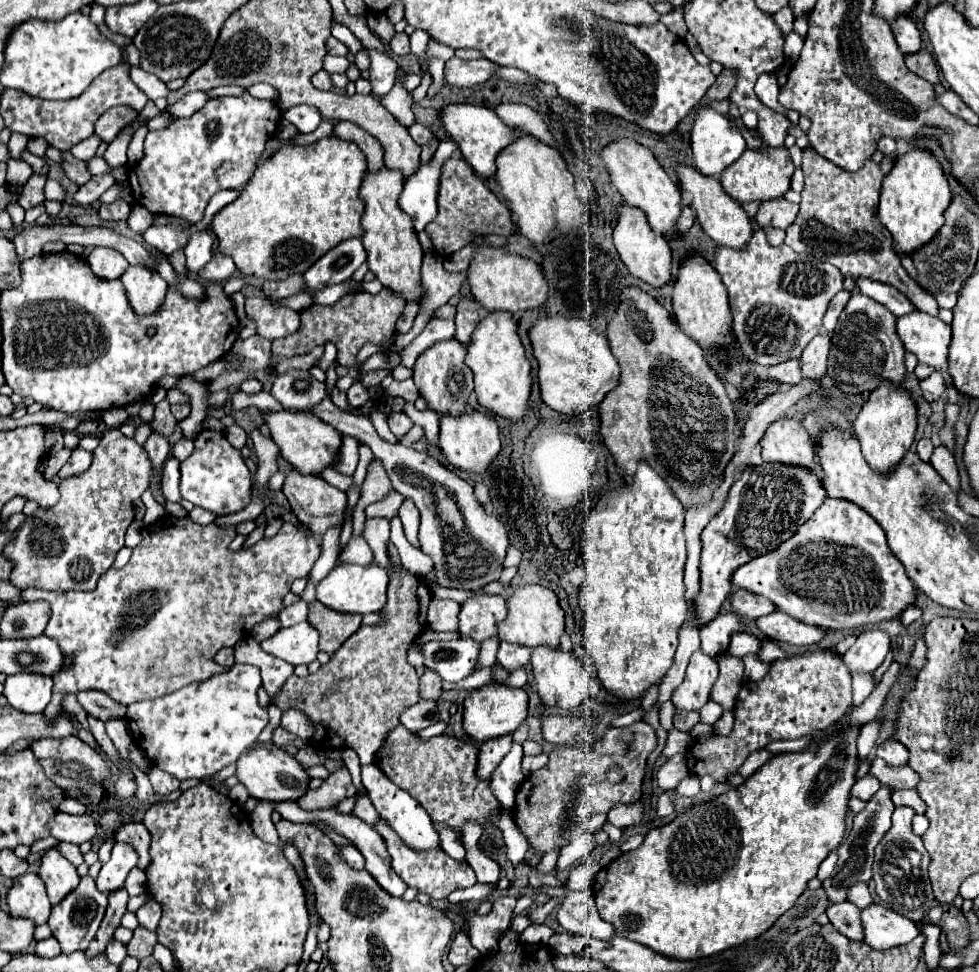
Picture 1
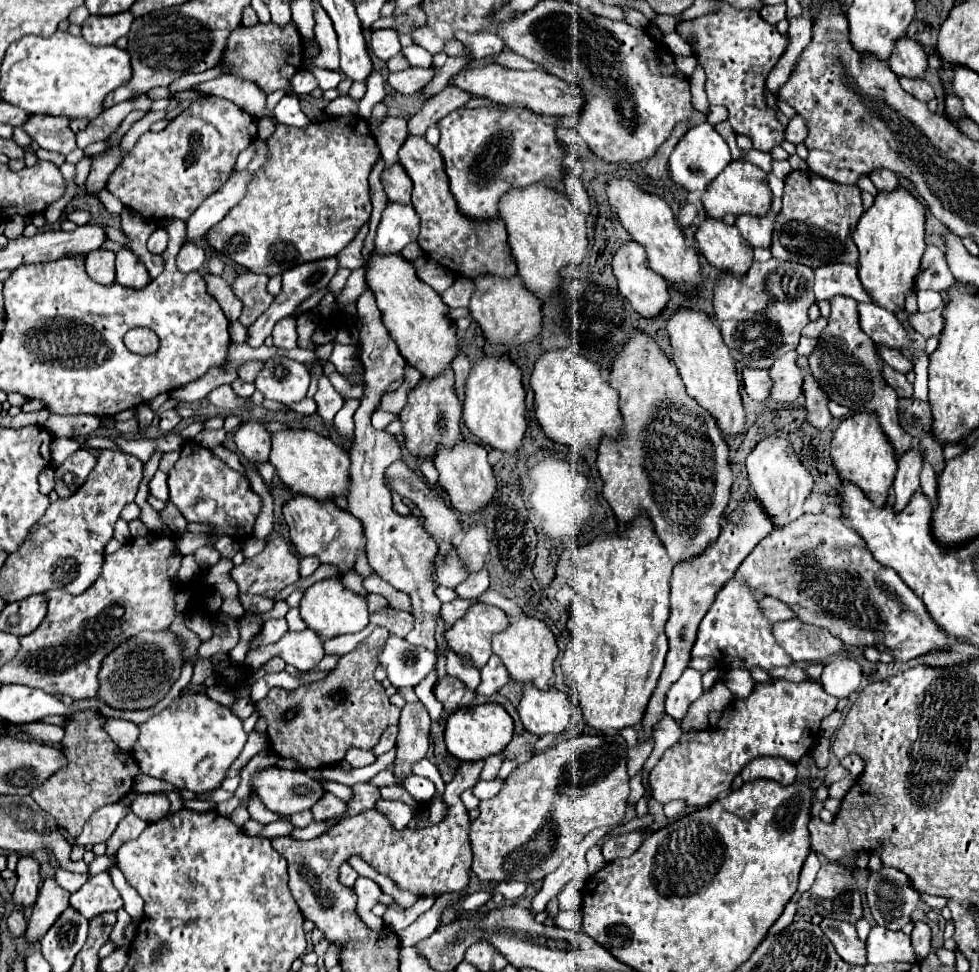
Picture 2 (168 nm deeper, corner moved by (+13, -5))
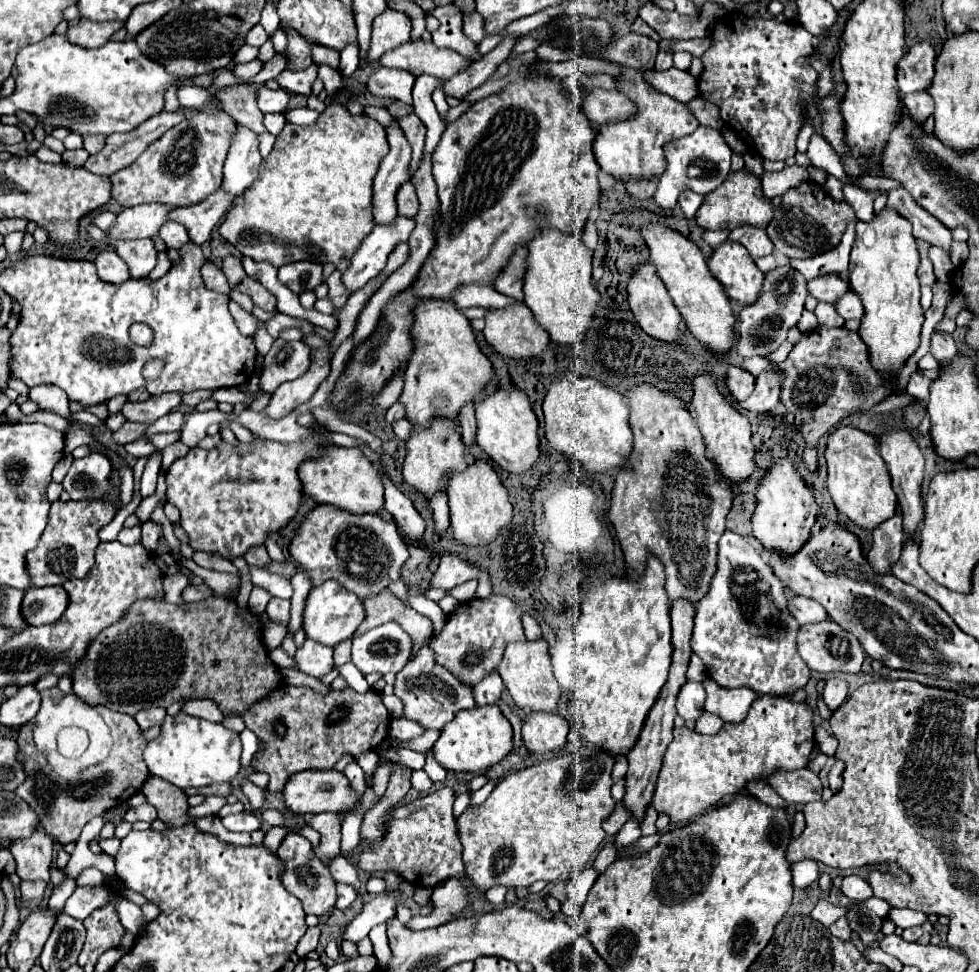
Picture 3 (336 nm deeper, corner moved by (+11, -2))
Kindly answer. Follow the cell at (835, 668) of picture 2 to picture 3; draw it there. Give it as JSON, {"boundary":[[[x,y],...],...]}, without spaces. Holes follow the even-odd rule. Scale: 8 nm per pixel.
{"boundary":[[[831,678],[831,680],[827,680],[827,684],[825,684],[823,700],[825,700],[825,704],[827,704],[831,710],[837,710],[837,708],[847,700],[847,694],[849,694],[849,684],[847,684],[847,680],[843,680],[843,678]]]}

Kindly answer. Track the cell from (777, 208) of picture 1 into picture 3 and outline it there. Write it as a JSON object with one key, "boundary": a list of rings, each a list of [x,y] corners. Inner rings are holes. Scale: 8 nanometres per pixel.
{"boundary":[[[737,226],[729,234],[729,240],[741,242],[749,250],[749,254],[753,258],[767,256],[767,254],[773,252],[773,246],[771,246],[771,240],[767,238],[765,228],[757,228],[757,226]]]}

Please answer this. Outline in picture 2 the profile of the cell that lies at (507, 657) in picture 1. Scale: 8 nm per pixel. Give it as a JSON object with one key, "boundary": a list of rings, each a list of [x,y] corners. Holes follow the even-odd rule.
{"boundary":[[[491,655],[489,663],[481,669],[481,683],[477,687],[477,695],[489,697],[497,693],[507,681],[509,677],[505,677],[505,667],[501,665],[501,659],[497,655]]]}

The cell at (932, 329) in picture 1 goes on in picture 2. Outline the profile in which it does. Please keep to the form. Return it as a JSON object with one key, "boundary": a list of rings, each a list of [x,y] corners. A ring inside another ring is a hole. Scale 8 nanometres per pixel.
{"boundary":[[[857,303],[857,313],[859,313],[861,331],[865,331],[875,343],[887,347],[899,347],[899,349],[911,343],[909,333],[903,329],[903,325],[893,313],[869,303],[867,305]]]}

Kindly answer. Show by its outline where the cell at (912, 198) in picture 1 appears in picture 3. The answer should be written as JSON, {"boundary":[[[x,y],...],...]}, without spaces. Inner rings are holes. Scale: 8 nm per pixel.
{"boundary":[[[885,206],[871,222],[857,222],[857,234],[849,262],[849,284],[863,300],[865,318],[859,336],[869,346],[871,364],[877,370],[895,370],[919,348],[923,308],[919,304],[919,252],[913,226],[895,208]]]}

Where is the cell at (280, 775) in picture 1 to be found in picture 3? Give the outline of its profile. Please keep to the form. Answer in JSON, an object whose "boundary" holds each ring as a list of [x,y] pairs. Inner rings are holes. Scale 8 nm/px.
{"boundary":[[[305,770],[293,774],[283,786],[285,808],[295,814],[321,814],[321,812],[339,812],[343,814],[355,802],[355,792],[349,788],[349,782],[343,772],[337,770]]]}

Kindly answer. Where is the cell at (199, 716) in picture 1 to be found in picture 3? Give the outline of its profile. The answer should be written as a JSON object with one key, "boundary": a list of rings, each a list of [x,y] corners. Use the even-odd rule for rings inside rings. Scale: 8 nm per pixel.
{"boundary":[[[179,710],[175,716],[165,716],[161,734],[147,744],[143,758],[151,774],[175,784],[177,788],[203,788],[209,784],[231,782],[237,776],[241,768],[241,740],[237,732],[223,724],[213,724]]]}

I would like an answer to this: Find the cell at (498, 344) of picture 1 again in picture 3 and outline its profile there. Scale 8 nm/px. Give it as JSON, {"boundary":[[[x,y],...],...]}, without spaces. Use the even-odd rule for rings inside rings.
{"boundary":[[[499,388],[487,394],[475,410],[477,418],[477,444],[485,450],[485,454],[495,460],[503,470],[521,474],[527,472],[539,458],[539,436],[537,436],[537,416],[531,410],[531,402],[527,394],[513,388]]]}

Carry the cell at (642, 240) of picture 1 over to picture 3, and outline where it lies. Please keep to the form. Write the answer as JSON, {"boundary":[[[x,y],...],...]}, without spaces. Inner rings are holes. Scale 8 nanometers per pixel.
{"boundary":[[[645,262],[641,266],[635,268],[635,272],[631,274],[631,280],[629,280],[629,286],[627,286],[627,302],[631,304],[631,312],[635,316],[635,320],[639,322],[639,326],[649,334],[649,336],[655,336],[659,340],[667,340],[667,342],[673,342],[673,340],[679,340],[681,336],[681,314],[679,310],[673,306],[673,300],[671,296],[667,294],[661,278],[657,276],[657,270]]]}

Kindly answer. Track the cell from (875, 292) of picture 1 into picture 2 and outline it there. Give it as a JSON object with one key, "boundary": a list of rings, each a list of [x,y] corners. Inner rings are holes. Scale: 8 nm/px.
{"boundary":[[[829,263],[821,265],[815,271],[815,299],[831,299],[835,295],[853,297],[855,301],[869,301],[865,289],[861,289],[857,269],[849,263]]]}

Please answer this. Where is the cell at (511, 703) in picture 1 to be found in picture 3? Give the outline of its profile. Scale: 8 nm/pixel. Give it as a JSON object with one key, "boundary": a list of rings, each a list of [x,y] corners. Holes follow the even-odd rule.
{"boundary":[[[475,706],[475,710],[463,710],[441,730],[439,740],[433,744],[437,762],[453,772],[483,772],[501,762],[513,748],[513,730],[509,720],[497,706]]]}

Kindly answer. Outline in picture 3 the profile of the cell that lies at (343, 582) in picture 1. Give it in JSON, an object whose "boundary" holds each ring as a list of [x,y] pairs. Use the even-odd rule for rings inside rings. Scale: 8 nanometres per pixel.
{"boundary":[[[327,580],[327,582],[315,586],[307,596],[307,604],[305,604],[305,612],[303,612],[303,630],[305,630],[307,638],[321,642],[325,646],[335,646],[347,638],[351,638],[353,632],[363,622],[363,618],[365,618],[363,602],[349,590],[343,590],[343,586],[339,586],[335,580]]]}

